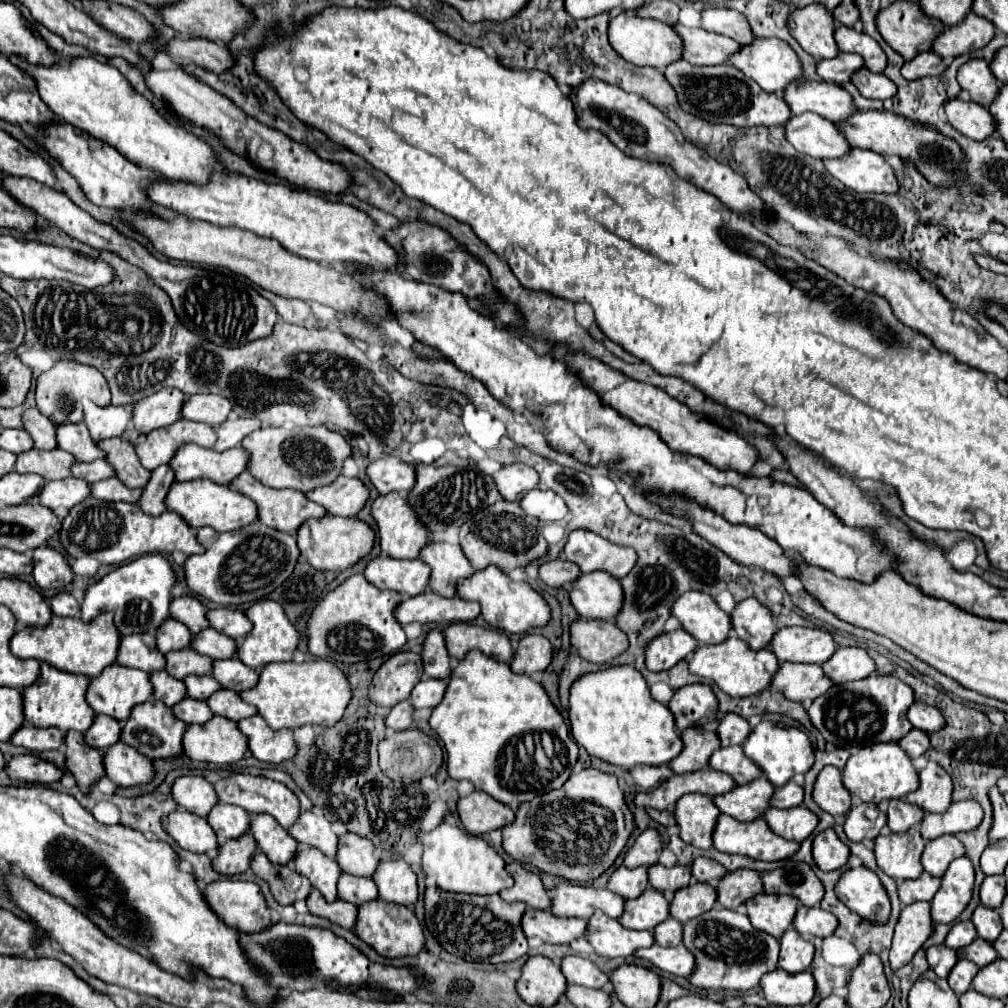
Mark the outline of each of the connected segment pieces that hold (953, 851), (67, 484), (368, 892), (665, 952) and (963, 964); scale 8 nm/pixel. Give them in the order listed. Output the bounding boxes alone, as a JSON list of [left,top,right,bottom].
[[921,834,965,878],[39,478,89,510],[337,874,377,906],[635,944,695,976],[947,958,979,994]]

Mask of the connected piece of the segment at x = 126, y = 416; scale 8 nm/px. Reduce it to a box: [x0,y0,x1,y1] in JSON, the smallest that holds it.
[85,402,131,440]

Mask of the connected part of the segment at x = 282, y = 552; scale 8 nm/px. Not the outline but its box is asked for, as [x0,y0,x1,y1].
[183,520,299,606]

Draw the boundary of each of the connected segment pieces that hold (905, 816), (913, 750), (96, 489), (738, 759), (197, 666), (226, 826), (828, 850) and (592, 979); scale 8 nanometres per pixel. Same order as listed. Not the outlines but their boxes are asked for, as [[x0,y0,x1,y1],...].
[[887,800,923,832],[897,728,929,758],[91,478,141,502],[709,746,761,784],[165,648,213,680],[207,802,249,842],[813,828,849,870],[561,956,609,988]]

